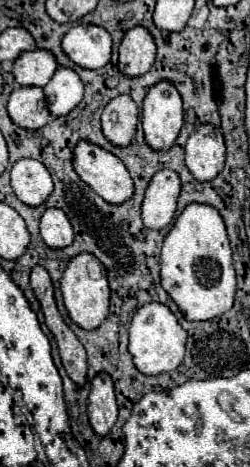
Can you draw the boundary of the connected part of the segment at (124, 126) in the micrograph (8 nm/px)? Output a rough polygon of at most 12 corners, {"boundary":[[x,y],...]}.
{"boundary":[[128,95],[104,107],[102,133],[116,145],[130,145],[138,107]]}

